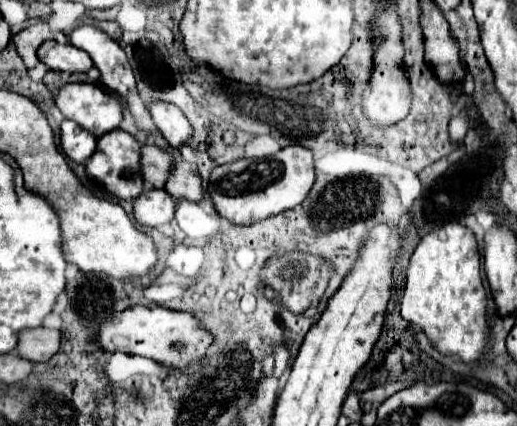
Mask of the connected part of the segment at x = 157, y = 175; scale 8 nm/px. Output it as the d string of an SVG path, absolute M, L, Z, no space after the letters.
M143 144L141 146L141 174L147 184L153 188L163 188L165 180L171 172L171 156L157 146Z

